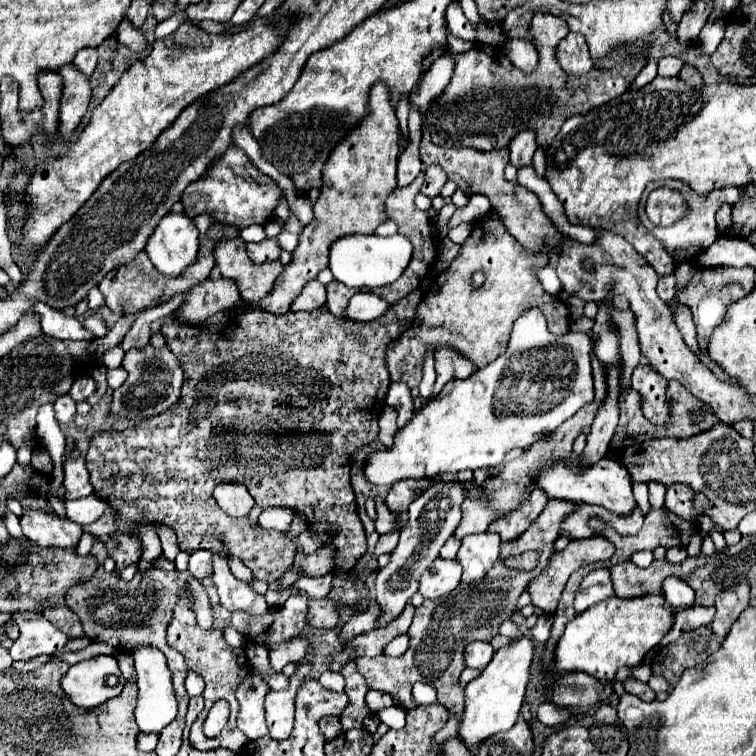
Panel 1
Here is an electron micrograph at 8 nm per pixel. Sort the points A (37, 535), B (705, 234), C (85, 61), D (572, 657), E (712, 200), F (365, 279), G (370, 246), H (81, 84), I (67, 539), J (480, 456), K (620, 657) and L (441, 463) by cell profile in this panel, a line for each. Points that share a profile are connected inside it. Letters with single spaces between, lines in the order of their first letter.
A I
B E
C
D K
F G
H
J L

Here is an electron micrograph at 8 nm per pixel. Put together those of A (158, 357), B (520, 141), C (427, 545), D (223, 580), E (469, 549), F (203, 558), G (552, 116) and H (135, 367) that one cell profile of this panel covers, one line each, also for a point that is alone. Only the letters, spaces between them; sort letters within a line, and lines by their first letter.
A H
B
C
D
E
F
G

